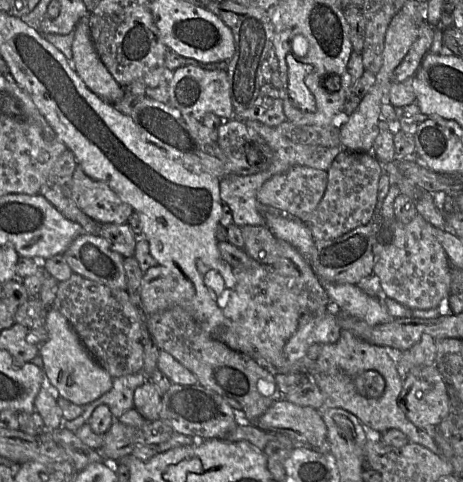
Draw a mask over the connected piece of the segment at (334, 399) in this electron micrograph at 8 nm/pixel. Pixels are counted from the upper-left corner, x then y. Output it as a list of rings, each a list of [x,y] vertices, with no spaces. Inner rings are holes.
[[[341,329],[337,342],[322,344],[321,353],[315,362],[314,371],[306,374],[306,378],[312,378],[323,393],[323,407],[342,408],[352,413],[372,434],[398,429],[406,435],[409,442],[420,444],[440,455],[432,433],[416,427],[397,404],[403,384],[396,368],[395,354],[391,353],[390,348],[365,342],[350,331]],[[366,370],[377,371],[385,380],[385,390],[378,398],[364,397],[356,390],[354,377]]]

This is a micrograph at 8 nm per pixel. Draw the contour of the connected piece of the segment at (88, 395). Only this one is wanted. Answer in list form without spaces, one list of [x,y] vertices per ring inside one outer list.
[[[49,309],[46,326],[48,339],[41,347],[40,355],[57,395],[76,405],[86,406],[111,390],[113,377],[95,361],[60,311]]]

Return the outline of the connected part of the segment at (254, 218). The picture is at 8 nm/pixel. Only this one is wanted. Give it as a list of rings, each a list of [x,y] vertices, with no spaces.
[[[267,170],[251,175],[229,174],[220,180],[220,197],[223,203],[228,205],[232,211],[233,222],[239,227],[243,226],[264,226],[265,208],[260,205],[257,199],[258,190],[274,175]]]

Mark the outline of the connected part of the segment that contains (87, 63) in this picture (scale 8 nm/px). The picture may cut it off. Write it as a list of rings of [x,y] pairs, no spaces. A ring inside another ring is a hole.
[[[88,16],[83,17],[75,28],[72,44],[72,65],[86,86],[102,100],[116,105],[126,90],[110,74],[93,45]]]

